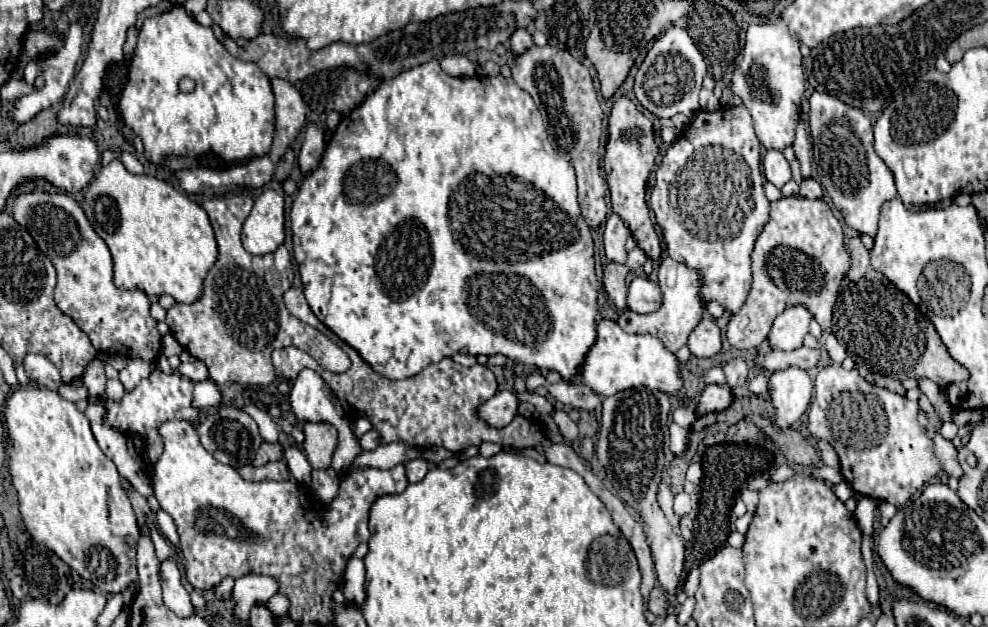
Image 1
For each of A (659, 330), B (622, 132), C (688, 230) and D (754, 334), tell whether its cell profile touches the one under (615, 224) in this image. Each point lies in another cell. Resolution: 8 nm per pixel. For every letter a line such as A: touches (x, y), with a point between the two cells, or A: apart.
A: apart
B: touches (622, 220)
C: apart
D: apart

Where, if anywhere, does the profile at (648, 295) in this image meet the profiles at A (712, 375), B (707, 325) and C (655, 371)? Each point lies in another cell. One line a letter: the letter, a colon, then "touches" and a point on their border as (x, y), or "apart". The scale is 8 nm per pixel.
A: apart
B: apart
C: apart

